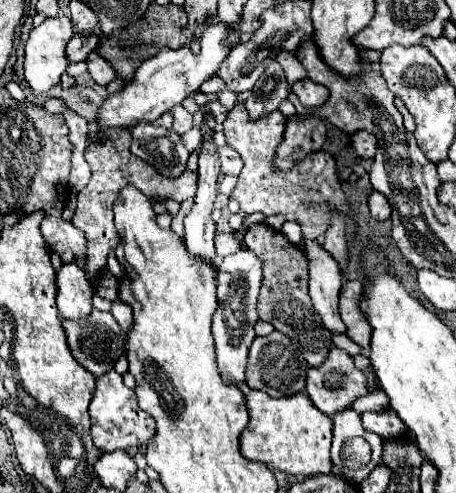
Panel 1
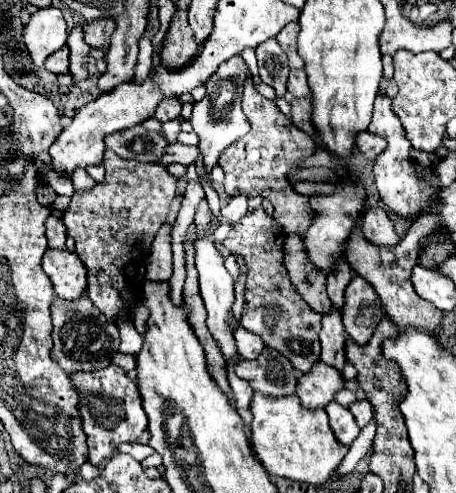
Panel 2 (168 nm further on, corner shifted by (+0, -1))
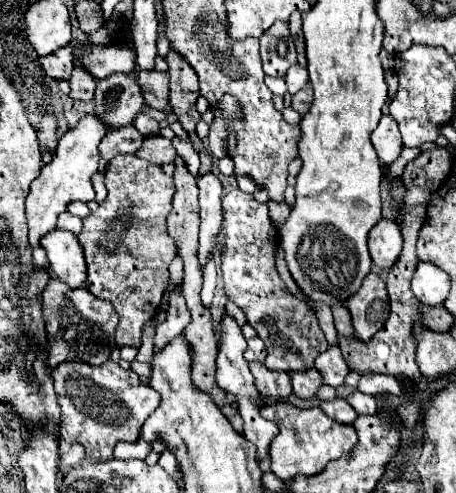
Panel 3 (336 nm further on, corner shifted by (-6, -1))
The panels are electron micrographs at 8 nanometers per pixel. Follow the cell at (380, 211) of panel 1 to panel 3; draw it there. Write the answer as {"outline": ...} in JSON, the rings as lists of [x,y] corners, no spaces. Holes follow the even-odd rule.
{"outline":[[[379,219],[369,233],[369,253],[379,269],[389,269],[401,255],[403,235],[393,219]]]}

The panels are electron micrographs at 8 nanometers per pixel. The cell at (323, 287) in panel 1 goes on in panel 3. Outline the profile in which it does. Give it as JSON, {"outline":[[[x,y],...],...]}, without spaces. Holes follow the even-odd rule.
{"outline":[[[331,345],[325,353],[321,353],[315,359],[315,369],[323,373],[323,381],[331,387],[339,387],[345,383],[345,377],[349,373],[347,363],[343,361],[339,345]]]}

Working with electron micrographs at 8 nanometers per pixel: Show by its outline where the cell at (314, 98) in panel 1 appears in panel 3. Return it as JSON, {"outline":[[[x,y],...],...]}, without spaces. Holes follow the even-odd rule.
{"outline":[[[295,63],[295,65],[287,71],[287,75],[285,75],[285,83],[287,83],[289,93],[297,93],[299,89],[303,89],[303,87],[309,83],[309,73],[307,73],[307,69]]]}

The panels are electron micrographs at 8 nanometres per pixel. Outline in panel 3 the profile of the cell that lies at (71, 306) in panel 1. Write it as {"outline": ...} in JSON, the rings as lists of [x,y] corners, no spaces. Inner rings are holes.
{"outline":[[[53,229],[41,237],[41,247],[47,251],[49,267],[57,279],[71,285],[71,289],[85,287],[87,265],[83,249],[73,233]]]}

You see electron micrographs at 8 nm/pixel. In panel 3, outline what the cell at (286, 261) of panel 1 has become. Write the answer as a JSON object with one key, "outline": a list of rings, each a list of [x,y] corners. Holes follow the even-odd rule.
{"outline":[[[239,189],[223,197],[223,225],[215,235],[215,245],[221,251],[225,293],[245,311],[249,325],[265,341],[265,365],[273,371],[309,371],[319,353],[329,343],[317,323],[315,313],[297,297],[289,293],[275,269],[275,249],[279,245],[279,231],[269,219],[267,205],[257,203],[253,195]]]}

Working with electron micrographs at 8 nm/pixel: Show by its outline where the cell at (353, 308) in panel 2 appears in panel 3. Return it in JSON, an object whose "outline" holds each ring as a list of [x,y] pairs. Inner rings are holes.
{"outline":[[[371,271],[361,289],[347,299],[347,309],[353,317],[355,337],[359,341],[371,341],[371,337],[385,325],[389,317],[389,297],[385,289],[385,281],[377,271]]]}

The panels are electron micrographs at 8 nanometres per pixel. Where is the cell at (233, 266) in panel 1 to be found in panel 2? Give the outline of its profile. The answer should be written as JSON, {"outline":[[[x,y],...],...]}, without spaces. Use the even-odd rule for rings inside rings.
{"outline":[[[235,355],[235,359],[227,365],[227,377],[229,377],[229,385],[233,389],[233,395],[235,395],[235,401],[237,401],[237,409],[249,409],[249,403],[251,403],[251,397],[253,397],[253,389],[249,389],[249,383],[239,379],[235,373],[233,373],[233,365],[239,361],[241,357]]]}

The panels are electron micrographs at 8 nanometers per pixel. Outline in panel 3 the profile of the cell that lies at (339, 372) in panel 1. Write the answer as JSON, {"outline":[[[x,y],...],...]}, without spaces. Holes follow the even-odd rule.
{"outline":[[[309,369],[307,373],[291,373],[293,393],[301,399],[313,399],[323,385],[323,377],[317,369]]]}

